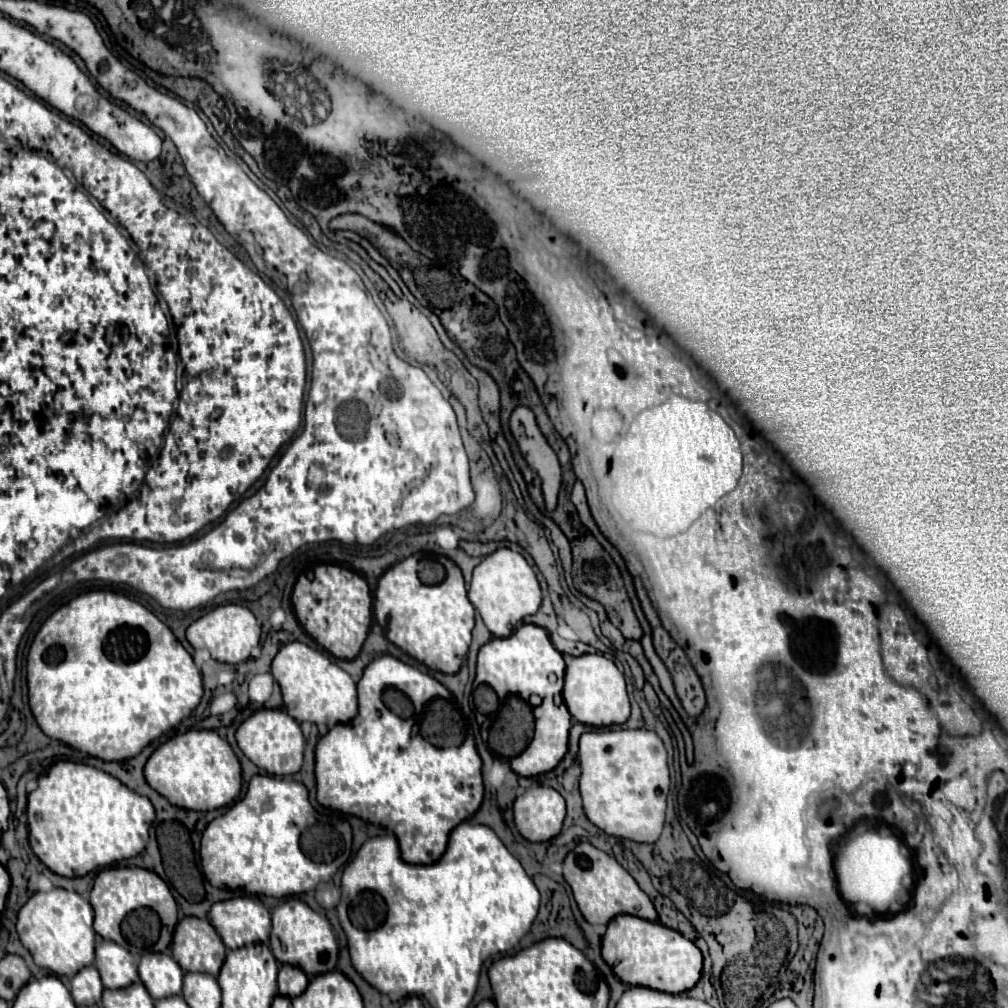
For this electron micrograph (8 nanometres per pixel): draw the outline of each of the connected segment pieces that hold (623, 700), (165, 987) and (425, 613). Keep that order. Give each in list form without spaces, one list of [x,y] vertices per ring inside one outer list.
[[[583,654],[583,656],[565,656],[567,672],[565,672],[565,686],[563,686],[563,700],[573,716],[575,722],[587,726],[613,726],[623,724],[629,714],[629,696],[625,688],[625,678],[617,670],[617,666],[601,656],[601,654]]]
[[[145,954],[139,964],[139,976],[153,1000],[179,996],[183,988],[183,970],[169,954]]]
[[[409,556],[393,564],[381,578],[375,590],[375,618],[383,626],[385,636],[405,650],[409,656],[443,674],[457,674],[463,666],[469,646],[471,630],[475,626],[475,608],[467,598],[467,588],[459,566],[441,558],[445,578],[441,584],[425,586],[417,576],[419,556]]]

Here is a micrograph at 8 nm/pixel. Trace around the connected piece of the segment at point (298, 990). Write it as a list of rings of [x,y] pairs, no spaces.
[[[283,964],[279,968],[279,994],[281,996],[299,996],[305,992],[309,984],[309,978],[303,974],[303,970]]]

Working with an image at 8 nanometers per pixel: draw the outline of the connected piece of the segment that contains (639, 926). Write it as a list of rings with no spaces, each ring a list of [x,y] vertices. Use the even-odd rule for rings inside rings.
[[[615,916],[603,936],[603,960],[613,968],[617,978],[631,986],[647,986],[667,994],[681,994],[691,990],[703,970],[703,956],[699,948],[679,932],[637,916]]]

